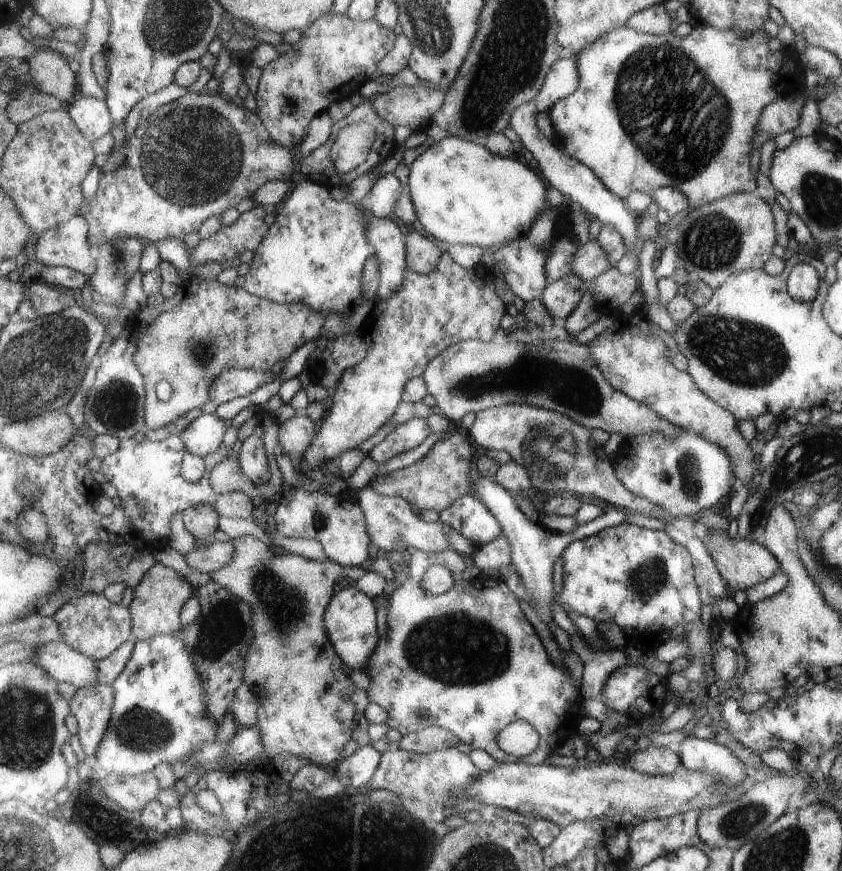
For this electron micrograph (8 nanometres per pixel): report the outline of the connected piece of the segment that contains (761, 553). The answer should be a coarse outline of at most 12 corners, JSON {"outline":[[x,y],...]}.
{"outline":[[725,531],[704,534],[730,592],[745,591],[778,572],[763,545]]}

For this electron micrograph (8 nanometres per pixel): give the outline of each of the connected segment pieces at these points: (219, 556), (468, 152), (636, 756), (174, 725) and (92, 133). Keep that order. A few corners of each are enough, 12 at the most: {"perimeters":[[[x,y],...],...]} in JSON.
{"perimeters":[[[229,540],[195,548],[184,557],[191,570],[213,574],[235,558]],[[451,135],[411,165],[421,225],[448,245],[528,238],[540,172]],[[665,747],[635,751],[625,764],[646,775],[666,775],[680,765]],[[182,636],[138,642],[95,778],[216,742]],[[78,96],[67,110],[79,130],[99,140],[113,128],[105,98]]]}

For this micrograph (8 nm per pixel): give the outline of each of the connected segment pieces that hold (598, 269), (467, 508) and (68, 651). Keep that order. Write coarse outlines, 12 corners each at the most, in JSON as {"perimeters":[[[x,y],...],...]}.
{"perimeters":[[[598,238],[577,250],[573,272],[588,284],[613,264]],[[473,494],[440,520],[477,548],[502,534],[496,516]],[[64,642],[30,662],[77,689],[99,683],[97,661]]]}

